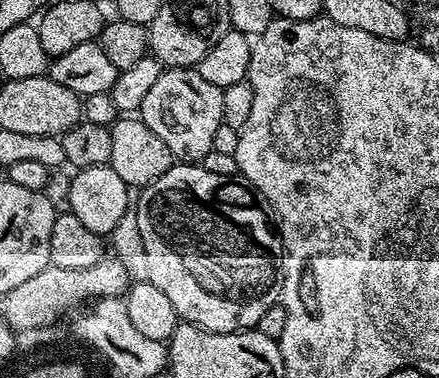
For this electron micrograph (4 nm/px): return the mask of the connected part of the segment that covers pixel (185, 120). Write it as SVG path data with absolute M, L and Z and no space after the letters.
M168 67L157 78L149 94L141 102L138 115L169 146L172 157L179 162L201 162L205 154L209 154L213 146L213 134L217 134L217 126L223 124L221 98L223 89L213 86L213 82L205 82L194 67Z

